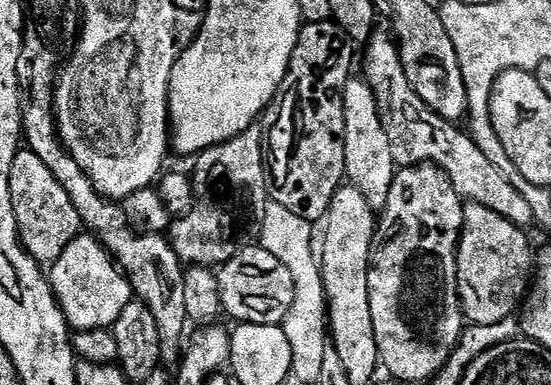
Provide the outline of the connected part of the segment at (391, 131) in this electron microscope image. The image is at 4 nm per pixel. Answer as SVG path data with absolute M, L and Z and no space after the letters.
M381 28L375 29L370 41L365 43L364 80L370 85L378 101L380 120L384 124L384 132L387 133L388 142L392 147L395 167L406 169L428 163L441 166L452 180L457 194L463 199L480 203L481 206L490 208L520 227L526 228L533 225L535 221L528 200L524 200L524 196L520 196L516 188L509 184L508 180L504 180L504 176L488 160L488 156L485 156L479 146L471 140L469 133L463 129L458 130L460 128L455 123L439 118L426 107L424 100L420 100L420 96L416 96L414 85L406 75L406 69L398 51L398 43L387 31L386 34Z

